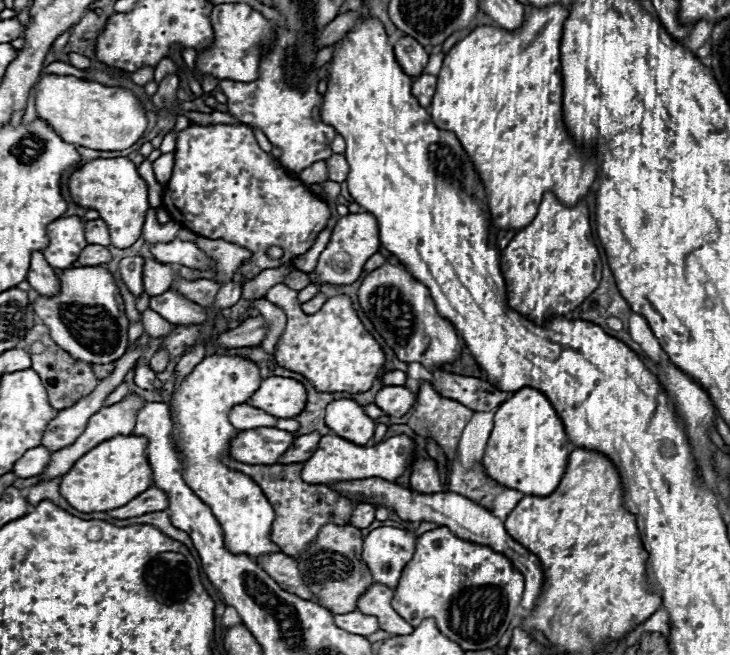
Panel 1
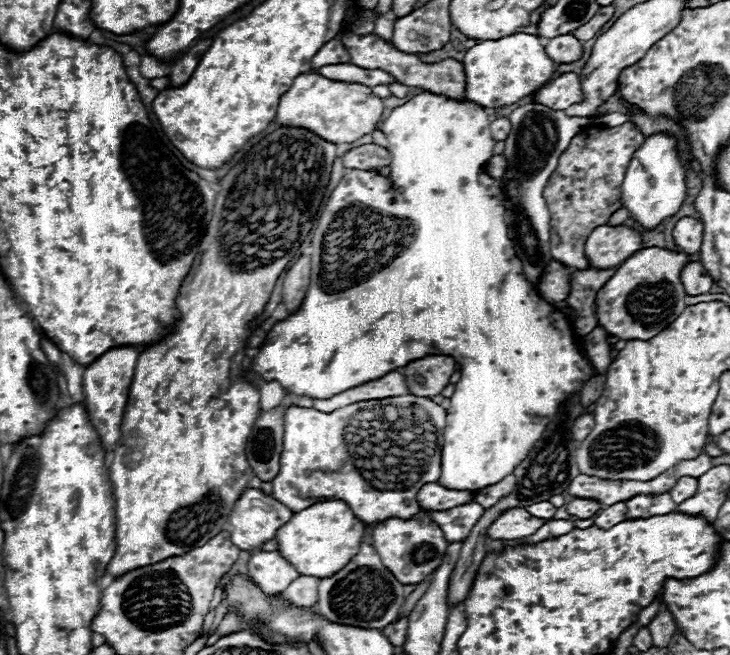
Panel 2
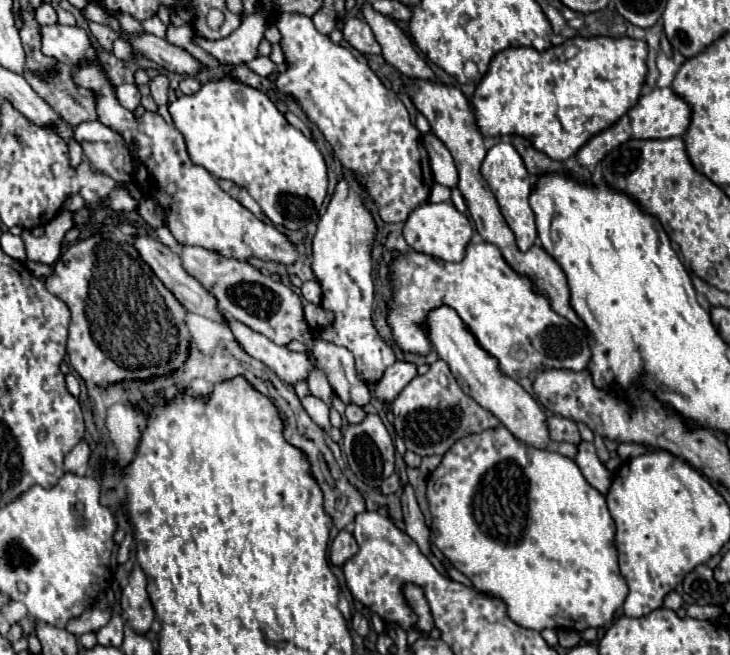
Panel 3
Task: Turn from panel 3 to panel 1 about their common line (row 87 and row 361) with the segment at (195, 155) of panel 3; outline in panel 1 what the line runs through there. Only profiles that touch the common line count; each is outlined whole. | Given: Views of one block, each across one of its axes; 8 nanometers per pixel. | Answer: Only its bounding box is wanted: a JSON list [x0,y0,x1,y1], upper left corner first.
[172,354,280,558]

